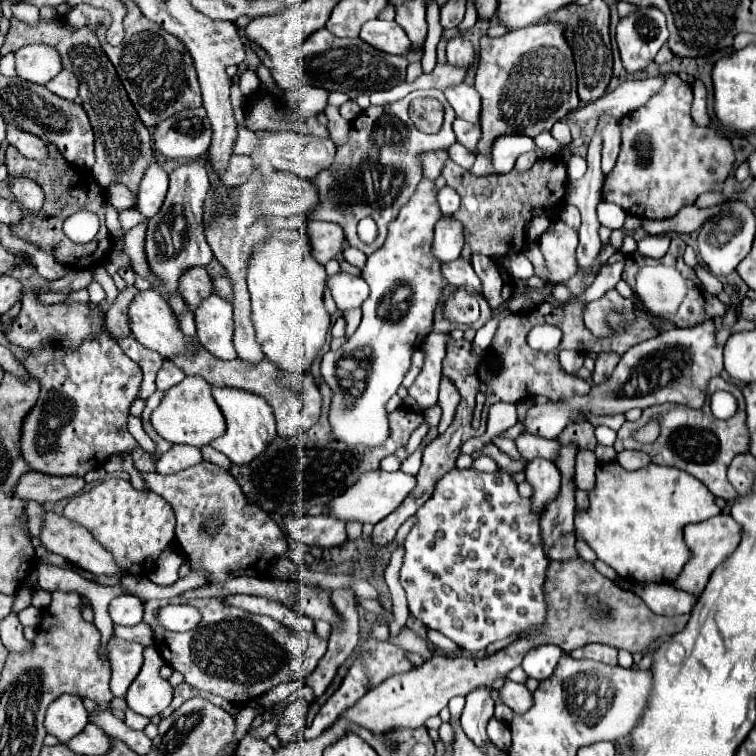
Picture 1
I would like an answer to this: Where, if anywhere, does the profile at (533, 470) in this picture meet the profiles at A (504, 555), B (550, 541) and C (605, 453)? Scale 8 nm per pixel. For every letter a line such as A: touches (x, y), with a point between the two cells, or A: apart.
A: touches (532, 507)
B: touches (559, 487)
C: apart

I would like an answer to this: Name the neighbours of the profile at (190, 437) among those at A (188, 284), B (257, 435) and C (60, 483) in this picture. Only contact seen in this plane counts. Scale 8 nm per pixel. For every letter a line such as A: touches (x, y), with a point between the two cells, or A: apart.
A: apart
B: touches (220, 412)
C: apart

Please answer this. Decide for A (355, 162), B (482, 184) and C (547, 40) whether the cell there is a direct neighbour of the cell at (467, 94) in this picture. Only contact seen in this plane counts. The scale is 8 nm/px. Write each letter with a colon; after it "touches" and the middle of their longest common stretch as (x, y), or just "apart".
A: touches (449, 104)
B: apart
C: touches (480, 103)

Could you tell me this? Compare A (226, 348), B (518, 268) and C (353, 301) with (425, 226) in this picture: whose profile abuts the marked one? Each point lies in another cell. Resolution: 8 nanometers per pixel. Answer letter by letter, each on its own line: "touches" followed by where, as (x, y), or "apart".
A: apart
B: apart
C: touches (369, 289)

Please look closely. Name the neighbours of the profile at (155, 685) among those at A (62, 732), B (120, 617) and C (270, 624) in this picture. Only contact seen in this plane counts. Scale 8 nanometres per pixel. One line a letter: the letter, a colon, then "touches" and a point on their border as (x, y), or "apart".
A: apart
B: apart
C: touches (159, 653)

